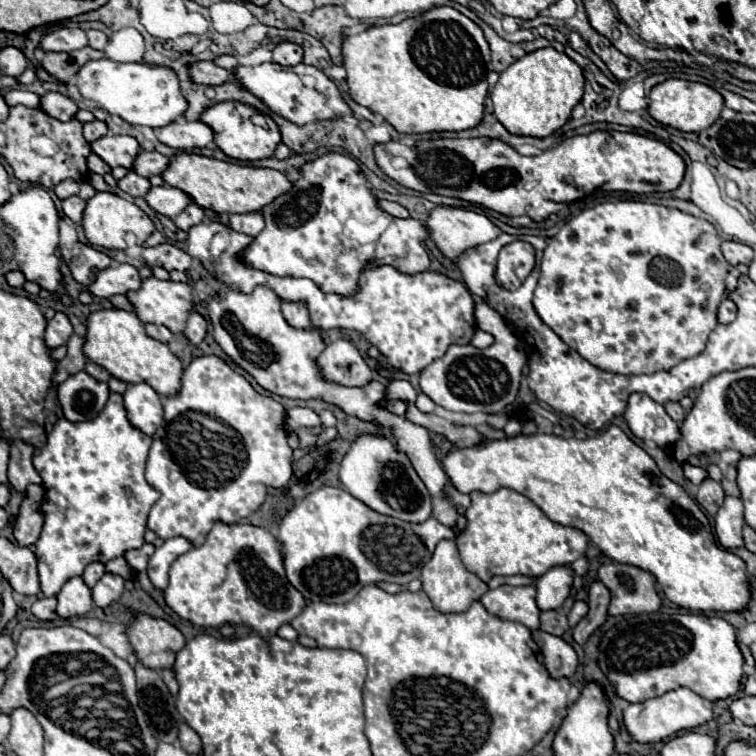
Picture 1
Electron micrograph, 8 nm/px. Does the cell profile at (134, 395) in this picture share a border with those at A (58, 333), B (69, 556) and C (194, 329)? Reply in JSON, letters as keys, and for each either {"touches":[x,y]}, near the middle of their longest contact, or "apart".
{"A":"apart","B":{"touches":[131,422]},"C":"apart"}

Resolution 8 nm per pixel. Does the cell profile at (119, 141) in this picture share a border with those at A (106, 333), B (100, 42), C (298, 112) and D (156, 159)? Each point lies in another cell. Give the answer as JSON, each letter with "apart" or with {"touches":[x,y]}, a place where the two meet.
{"A":"apart","B":"apart","C":"apart","D":{"touches":[135,159]}}

